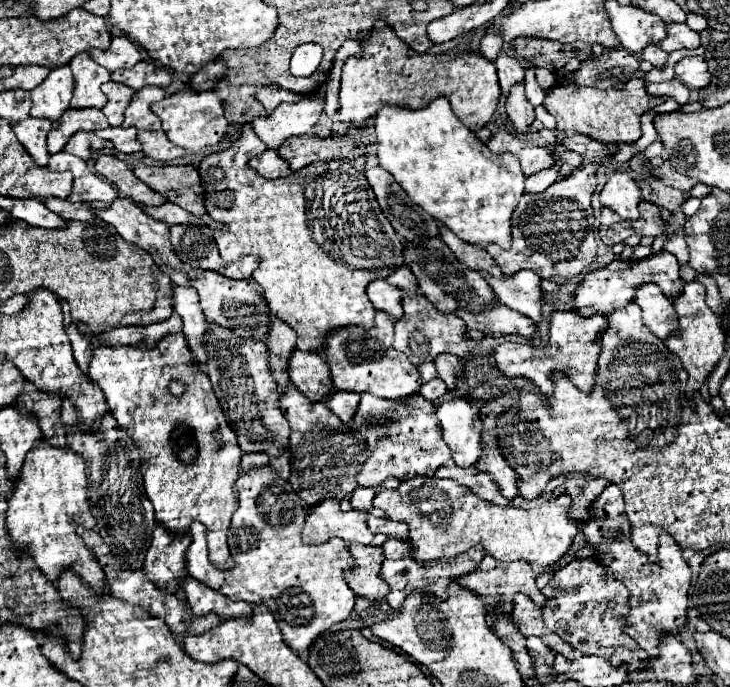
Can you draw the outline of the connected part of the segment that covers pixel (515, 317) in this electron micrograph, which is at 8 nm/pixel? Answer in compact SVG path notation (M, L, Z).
M500 301L492 305L492 309L484 309L484 313L468 313L468 311L456 311L456 315L466 323L470 329L478 329L484 335L508 335L518 333L524 337L532 337L536 331L536 325L532 319L524 317L522 313L508 309Z

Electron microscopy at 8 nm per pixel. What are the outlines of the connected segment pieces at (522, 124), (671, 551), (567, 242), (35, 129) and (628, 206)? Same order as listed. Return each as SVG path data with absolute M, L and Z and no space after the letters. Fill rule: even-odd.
M524 83L512 85L508 97L506 97L506 113L512 119L512 125L516 131L530 131L530 125L534 121L534 105L524 95Z
M610 483L600 497L588 507L590 517L580 521L580 529L586 535L588 547L594 551L594 559L612 569L614 577L626 585L630 591L630 611L628 611L628 635L650 655L656 657L656 645L662 633L676 633L686 623L688 609L688 589L690 589L690 567L682 559L680 547L668 535L660 535L660 555L658 563L650 563L644 553L640 553L632 543L630 521L624 511L624 499L618 485ZM610 523L608 529L604 525Z
M586 165L572 175L554 181L542 193L528 193L528 201L520 203L520 209L526 209L526 215L520 213L520 225L512 225L512 247L486 247L488 255L500 265L502 273L512 275L520 269L530 269L542 279L566 283L594 261L596 237L590 205L590 197L596 191L594 171L596 165Z
M26 117L24 121L18 121L14 125L14 133L16 137L22 141L22 145L26 147L26 151L32 155L32 159L38 165L46 165L48 163L48 149L46 149L46 135L52 127L52 121L44 121L42 117Z
M616 171L600 191L600 203L616 211L622 219L636 219L640 201L640 185L626 171Z

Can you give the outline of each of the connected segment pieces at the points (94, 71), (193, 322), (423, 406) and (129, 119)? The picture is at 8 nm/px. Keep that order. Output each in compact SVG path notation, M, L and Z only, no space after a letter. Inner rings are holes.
M78 53L70 61L72 73L74 73L74 95L70 101L70 107L98 107L102 109L106 105L106 95L102 93L100 85L110 81L108 69L94 63L88 53Z
M174 285L172 287L172 307L182 317L182 323L184 323L182 333L188 337L188 345L194 353L196 363L202 365L206 361L206 351L202 343L202 335L206 331L206 317L200 309L196 289Z
M362 393L360 395L360 405L358 411L352 419L352 433L360 435L366 439L366 445L370 449L370 457L364 461L360 473L356 475L358 485L366 485L366 487L378 487L382 485L382 481L386 477L398 477L400 481L410 479L414 475L432 475L440 465L444 465L446 461L452 459L452 453L448 449L448 445L444 445L442 439L442 429L440 429L440 421L436 421L436 407L434 403L430 403L428 399L424 399L422 395L416 397L408 397L408 401L384 401L378 397L372 397L370 393ZM370 421L382 421L382 423L370 423Z
M144 87L134 93L128 109L124 111L124 127L138 127L138 129L160 129L160 119L150 111L150 105L164 99L166 91L162 87Z

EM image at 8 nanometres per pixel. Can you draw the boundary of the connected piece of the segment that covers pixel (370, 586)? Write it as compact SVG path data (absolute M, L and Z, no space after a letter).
M350 545L350 553L356 561L356 567L344 573L344 579L350 589L370 601L384 599L384 595L388 593L388 585L380 579L382 547Z

